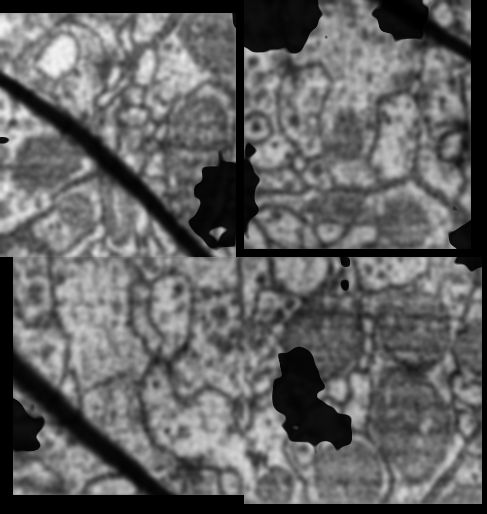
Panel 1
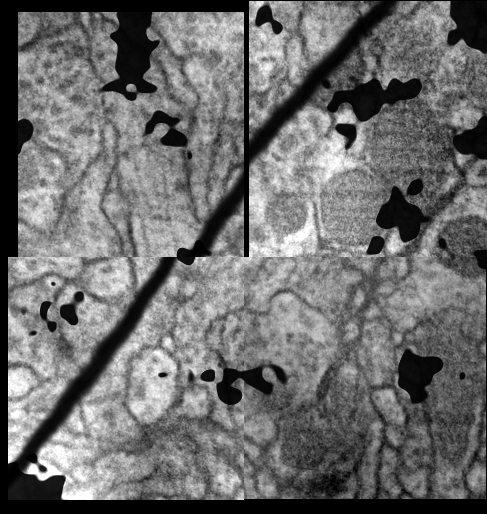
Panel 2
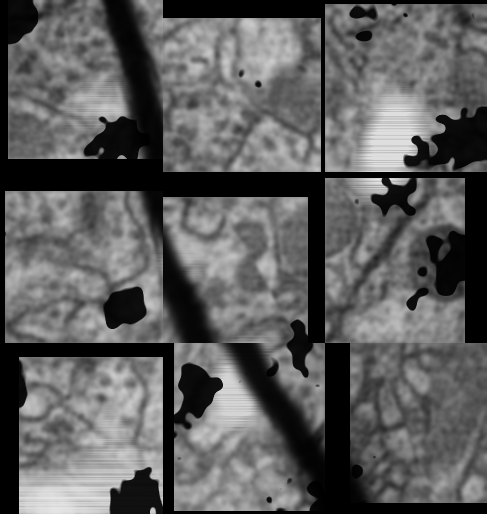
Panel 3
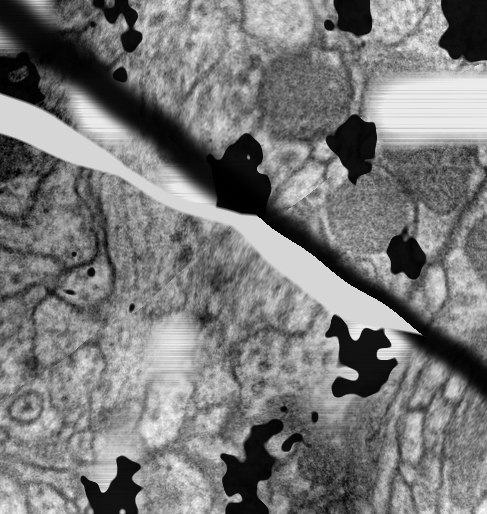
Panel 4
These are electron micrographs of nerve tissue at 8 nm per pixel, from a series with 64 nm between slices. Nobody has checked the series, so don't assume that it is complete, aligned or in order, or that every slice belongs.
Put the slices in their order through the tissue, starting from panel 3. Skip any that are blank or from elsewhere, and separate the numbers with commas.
3, 2, 4, 1

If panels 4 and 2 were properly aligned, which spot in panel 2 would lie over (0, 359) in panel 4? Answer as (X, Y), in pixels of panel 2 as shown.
(34, 344)

